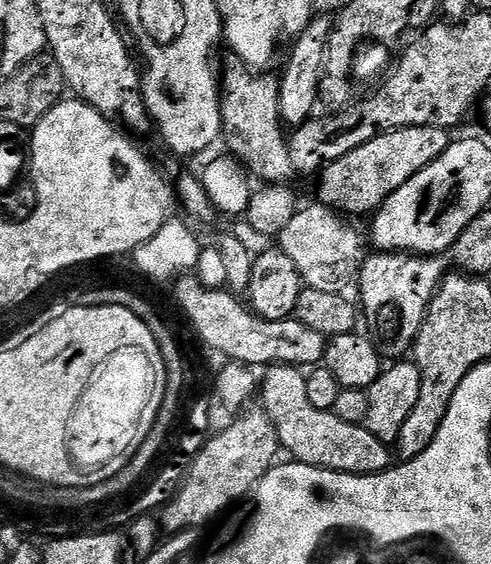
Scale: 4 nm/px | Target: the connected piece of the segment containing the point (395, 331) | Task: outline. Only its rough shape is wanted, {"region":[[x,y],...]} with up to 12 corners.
{"region":[[370,255],[359,307],[384,358],[416,343],[443,255]]}

